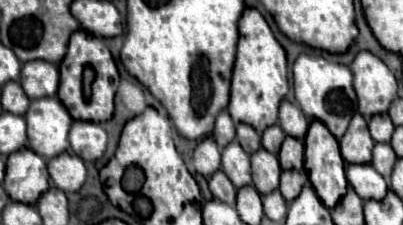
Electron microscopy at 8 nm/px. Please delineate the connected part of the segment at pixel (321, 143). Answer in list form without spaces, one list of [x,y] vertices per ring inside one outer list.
[[[314,120],[306,134],[306,172],[308,178],[320,196],[320,200],[334,208],[344,196],[348,182],[344,174],[344,158],[340,156],[338,140],[328,132],[328,128]]]

